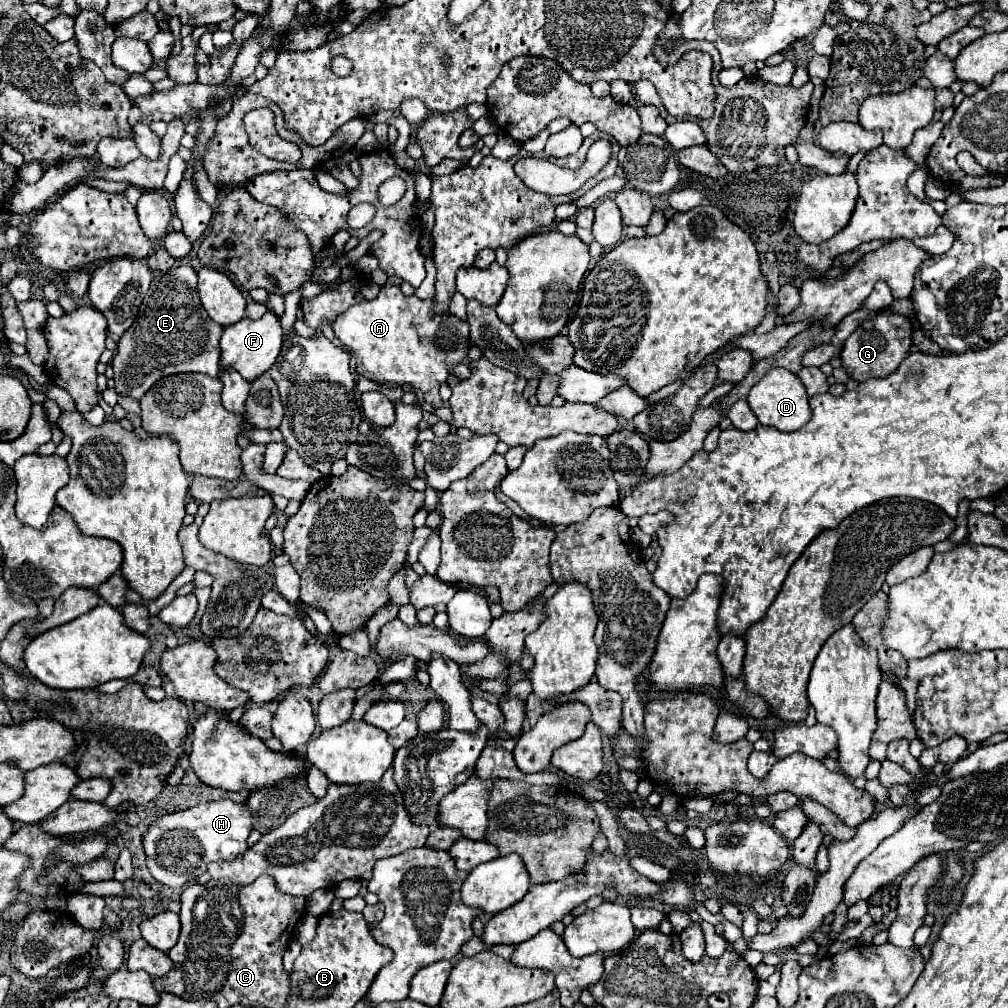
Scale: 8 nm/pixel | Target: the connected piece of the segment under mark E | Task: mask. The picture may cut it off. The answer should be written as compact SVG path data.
M178 266L166 270L166 274L154 274L138 318L120 338L118 354L112 360L114 390L118 396L140 400L154 382L170 374L202 372L216 376L220 370L220 336L222 326L210 322L202 308L196 288L196 272L190 266Z

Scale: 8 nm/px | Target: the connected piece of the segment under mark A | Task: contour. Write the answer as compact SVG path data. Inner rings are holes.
M390 284L380 288L378 298L362 300L342 312L332 330L354 354L360 376L380 384L420 390L424 400L436 408L440 408L438 388L452 374L452 368L466 360L470 344L468 322L454 314L432 314L432 300L404 296L400 286Z

